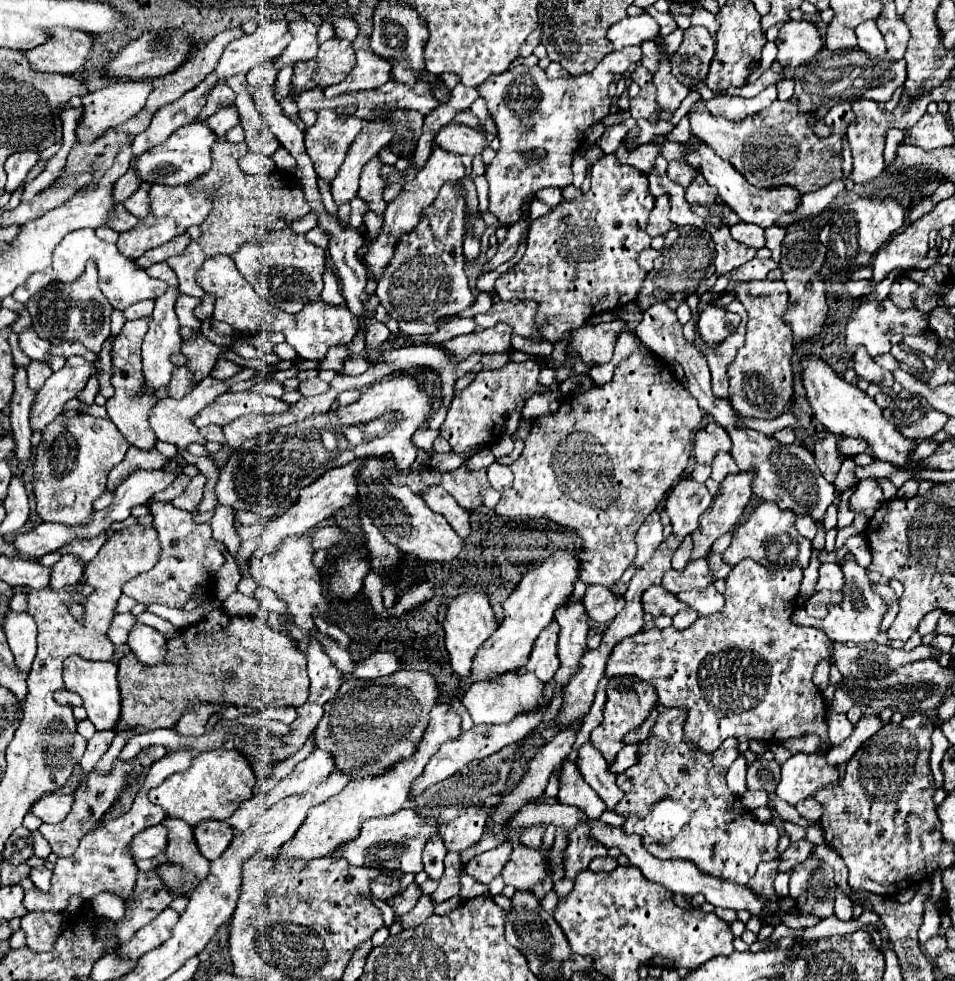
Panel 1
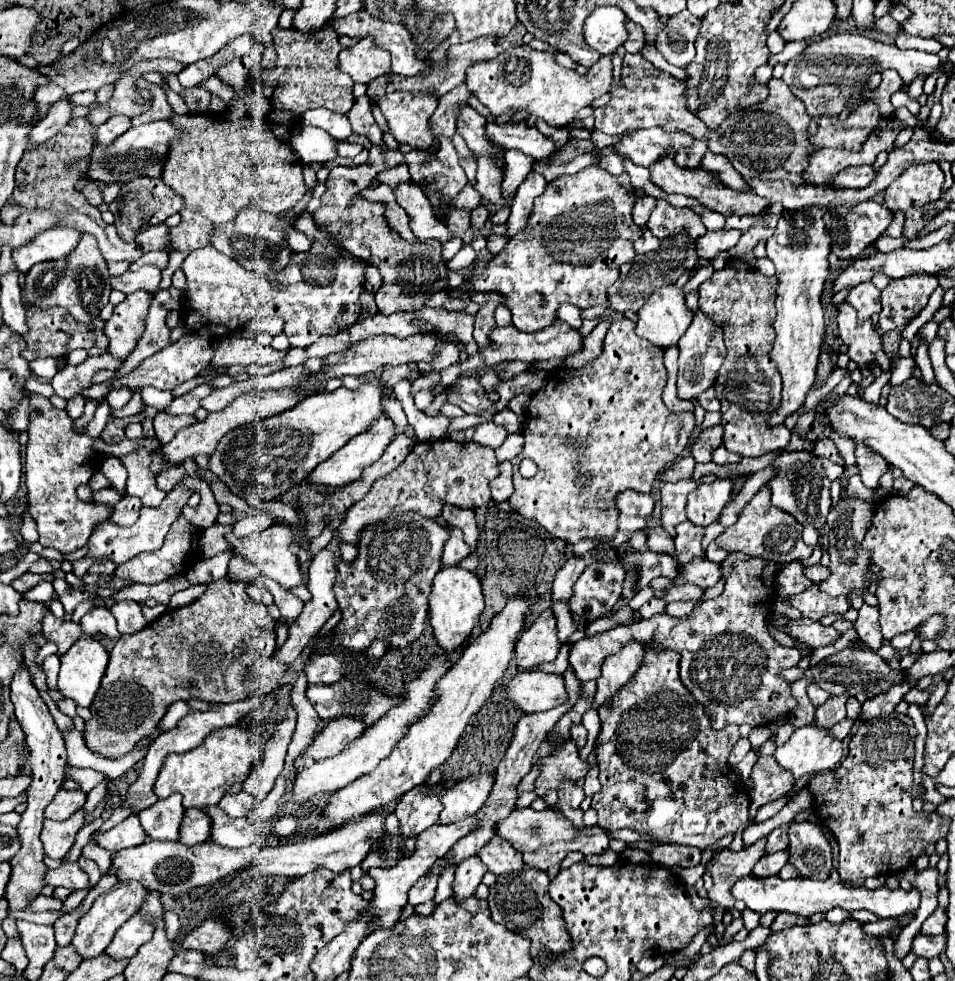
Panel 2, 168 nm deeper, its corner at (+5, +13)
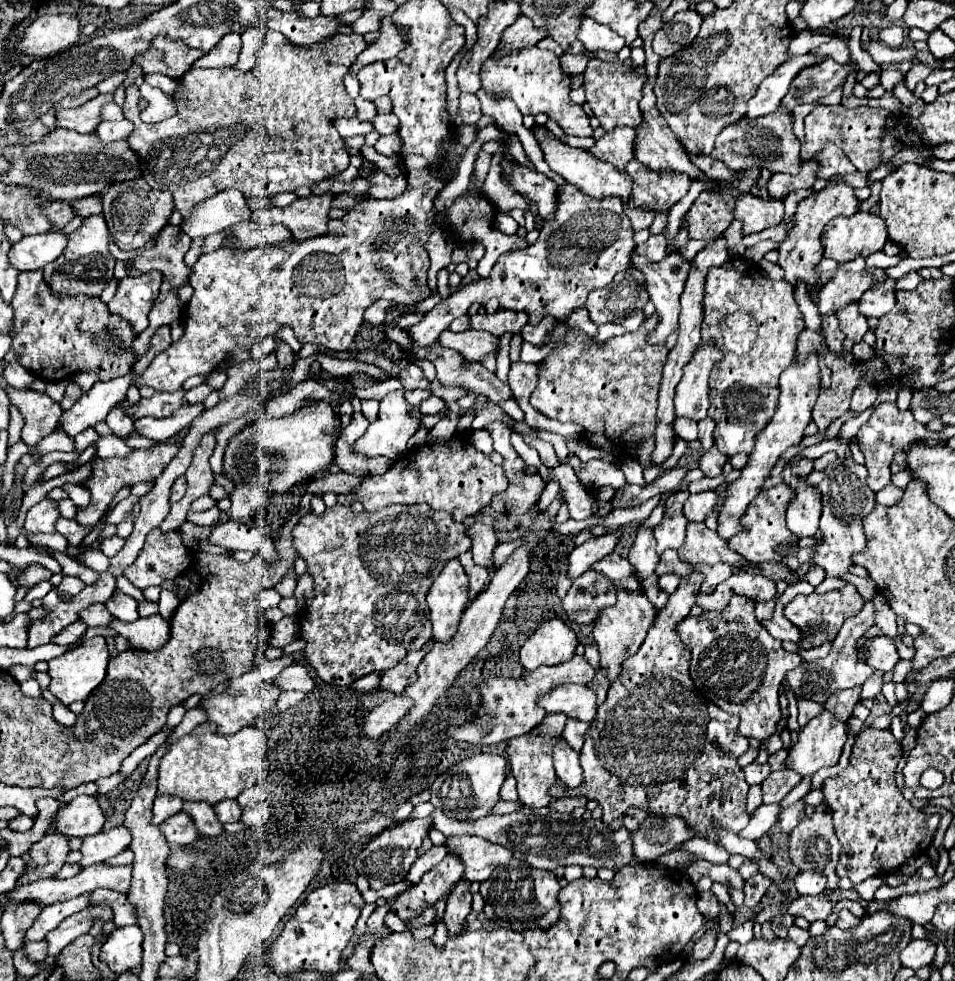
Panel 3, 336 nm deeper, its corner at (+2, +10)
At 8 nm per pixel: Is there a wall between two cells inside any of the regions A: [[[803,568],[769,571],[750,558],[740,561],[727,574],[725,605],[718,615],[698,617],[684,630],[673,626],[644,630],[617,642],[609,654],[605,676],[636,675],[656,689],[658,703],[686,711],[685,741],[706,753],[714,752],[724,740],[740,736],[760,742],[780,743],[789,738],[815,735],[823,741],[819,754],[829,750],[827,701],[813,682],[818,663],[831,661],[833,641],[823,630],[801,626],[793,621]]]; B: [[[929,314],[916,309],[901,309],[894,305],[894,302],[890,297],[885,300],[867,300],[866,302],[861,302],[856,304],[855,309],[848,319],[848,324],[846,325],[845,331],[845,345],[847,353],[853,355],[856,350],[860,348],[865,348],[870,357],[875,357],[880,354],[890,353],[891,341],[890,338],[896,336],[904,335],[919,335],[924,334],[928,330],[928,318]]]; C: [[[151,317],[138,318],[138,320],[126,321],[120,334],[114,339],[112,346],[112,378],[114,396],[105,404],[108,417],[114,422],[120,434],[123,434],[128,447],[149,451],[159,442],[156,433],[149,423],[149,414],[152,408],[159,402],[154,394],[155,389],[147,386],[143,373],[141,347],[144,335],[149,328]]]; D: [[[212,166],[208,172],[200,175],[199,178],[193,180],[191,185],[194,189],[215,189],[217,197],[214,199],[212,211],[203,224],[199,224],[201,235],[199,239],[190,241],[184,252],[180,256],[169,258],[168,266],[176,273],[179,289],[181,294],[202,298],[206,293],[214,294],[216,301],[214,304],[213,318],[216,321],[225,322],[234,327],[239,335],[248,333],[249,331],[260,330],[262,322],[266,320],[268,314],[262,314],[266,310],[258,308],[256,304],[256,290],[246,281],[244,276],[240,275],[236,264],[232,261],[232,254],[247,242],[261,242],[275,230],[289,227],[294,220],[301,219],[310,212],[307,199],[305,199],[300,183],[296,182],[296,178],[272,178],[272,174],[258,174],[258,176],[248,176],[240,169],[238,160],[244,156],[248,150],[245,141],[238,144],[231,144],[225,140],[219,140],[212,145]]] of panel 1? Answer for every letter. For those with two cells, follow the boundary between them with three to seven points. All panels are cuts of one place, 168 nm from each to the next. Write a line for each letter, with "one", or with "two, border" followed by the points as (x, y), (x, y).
A: one
B: one
C: one
D: two, border (230, 256), (227, 254), (212, 255), (202, 264), (196, 273), (196, 280), (206, 292)

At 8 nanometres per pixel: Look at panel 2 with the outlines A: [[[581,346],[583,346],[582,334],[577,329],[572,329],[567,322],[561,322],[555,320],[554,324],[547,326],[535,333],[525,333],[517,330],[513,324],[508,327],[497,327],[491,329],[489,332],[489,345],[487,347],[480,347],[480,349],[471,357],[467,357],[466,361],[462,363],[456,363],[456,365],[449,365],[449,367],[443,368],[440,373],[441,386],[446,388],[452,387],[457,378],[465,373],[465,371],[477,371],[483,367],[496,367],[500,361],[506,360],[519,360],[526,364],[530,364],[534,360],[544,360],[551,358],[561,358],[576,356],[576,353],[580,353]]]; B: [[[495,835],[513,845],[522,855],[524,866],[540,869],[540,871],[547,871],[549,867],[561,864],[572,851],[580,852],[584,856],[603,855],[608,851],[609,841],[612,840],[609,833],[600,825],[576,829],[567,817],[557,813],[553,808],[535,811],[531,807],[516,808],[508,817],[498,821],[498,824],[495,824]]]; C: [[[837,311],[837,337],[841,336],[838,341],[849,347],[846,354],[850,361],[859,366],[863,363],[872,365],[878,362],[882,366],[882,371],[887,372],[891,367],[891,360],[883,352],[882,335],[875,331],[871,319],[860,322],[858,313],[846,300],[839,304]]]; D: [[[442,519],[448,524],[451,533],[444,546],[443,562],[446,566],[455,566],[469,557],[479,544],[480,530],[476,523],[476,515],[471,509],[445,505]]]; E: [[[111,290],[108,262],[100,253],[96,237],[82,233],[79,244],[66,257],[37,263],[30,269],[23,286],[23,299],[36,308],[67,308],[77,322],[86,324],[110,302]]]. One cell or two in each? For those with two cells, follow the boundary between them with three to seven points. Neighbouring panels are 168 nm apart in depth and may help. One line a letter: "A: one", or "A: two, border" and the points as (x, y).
A: one
B: one
C: one
D: two, border (450, 528), (457, 528), (462, 533), (463, 540), (473, 550)
E: one

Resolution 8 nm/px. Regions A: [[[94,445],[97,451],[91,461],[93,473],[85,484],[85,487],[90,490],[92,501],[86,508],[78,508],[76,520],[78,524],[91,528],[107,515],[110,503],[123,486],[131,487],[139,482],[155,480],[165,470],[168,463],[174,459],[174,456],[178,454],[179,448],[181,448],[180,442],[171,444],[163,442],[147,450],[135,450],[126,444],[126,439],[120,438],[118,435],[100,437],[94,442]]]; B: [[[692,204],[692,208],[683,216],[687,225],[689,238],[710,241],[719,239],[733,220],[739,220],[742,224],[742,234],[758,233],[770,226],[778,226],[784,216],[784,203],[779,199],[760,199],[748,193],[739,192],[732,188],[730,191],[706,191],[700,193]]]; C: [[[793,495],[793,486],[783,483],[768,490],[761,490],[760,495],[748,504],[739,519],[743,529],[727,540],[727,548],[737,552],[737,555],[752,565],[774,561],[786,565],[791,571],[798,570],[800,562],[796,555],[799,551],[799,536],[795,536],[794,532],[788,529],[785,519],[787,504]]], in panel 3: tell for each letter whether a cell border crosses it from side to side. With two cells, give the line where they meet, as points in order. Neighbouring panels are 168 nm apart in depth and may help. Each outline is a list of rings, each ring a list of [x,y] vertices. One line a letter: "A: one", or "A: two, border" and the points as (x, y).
A: two, border (135, 451), (124, 458), (117, 456), (108, 458), (95, 457)
B: two, border (730, 191), (734, 199), (732, 215), (735, 219)
C: one

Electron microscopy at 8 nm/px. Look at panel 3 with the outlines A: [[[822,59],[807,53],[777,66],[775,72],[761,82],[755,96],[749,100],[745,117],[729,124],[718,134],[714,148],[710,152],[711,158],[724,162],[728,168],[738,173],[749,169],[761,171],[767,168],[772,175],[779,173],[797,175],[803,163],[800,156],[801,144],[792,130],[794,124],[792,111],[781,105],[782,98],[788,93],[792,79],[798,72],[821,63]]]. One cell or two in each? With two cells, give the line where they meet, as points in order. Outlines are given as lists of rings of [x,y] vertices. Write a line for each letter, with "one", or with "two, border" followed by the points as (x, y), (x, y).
A: two, border (781, 105), (767, 114), (745, 117)

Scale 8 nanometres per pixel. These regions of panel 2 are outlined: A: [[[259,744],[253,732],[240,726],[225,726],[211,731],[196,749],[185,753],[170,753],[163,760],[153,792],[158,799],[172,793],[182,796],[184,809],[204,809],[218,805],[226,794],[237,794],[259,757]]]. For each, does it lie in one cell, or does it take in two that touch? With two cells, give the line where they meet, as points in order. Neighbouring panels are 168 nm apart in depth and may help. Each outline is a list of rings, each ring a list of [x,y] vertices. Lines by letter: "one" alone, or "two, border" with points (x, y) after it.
A: one

